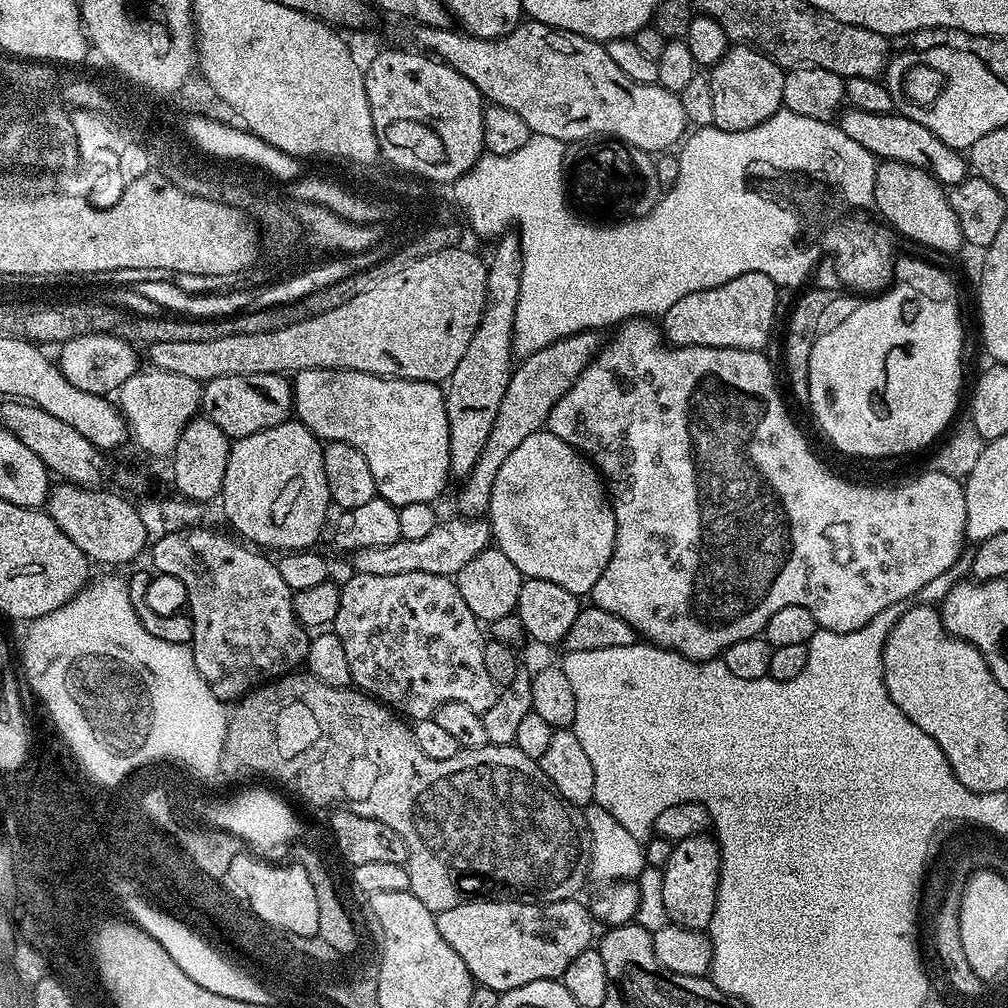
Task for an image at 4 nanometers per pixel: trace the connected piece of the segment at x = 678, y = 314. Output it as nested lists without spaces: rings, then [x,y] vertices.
[[[761,272],[742,274],[706,290],[678,298],[670,310],[663,313],[662,335],[667,343],[682,346],[714,346],[738,350],[760,350],[773,338],[772,327],[777,327],[774,316],[778,285]]]

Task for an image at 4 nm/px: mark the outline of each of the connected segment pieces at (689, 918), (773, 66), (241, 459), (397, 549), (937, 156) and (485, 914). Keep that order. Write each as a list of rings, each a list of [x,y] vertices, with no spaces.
[[[711,835],[691,836],[673,843],[670,862],[662,870],[664,885],[660,888],[660,900],[671,923],[683,928],[704,930],[714,918],[718,882],[720,881],[720,846]]]
[[[733,43],[706,72],[710,95],[713,96],[713,127],[745,132],[779,111],[784,101],[784,74],[785,69],[759,48],[746,43]]]
[[[290,418],[278,426],[258,430],[258,434],[232,440],[228,450],[226,474],[224,475],[224,516],[232,523],[237,537],[260,550],[308,550],[326,528],[326,512],[332,504],[332,495],[326,486],[326,466],[324,465],[324,444],[304,424]]]
[[[455,518],[456,520],[448,520],[445,522],[437,522],[434,530],[430,530],[430,534],[426,534],[423,538],[410,538],[409,540],[399,540],[390,546],[382,546],[381,548],[371,548],[370,550],[358,550],[351,553],[350,560],[352,560],[353,569],[356,572],[365,572],[366,574],[410,574],[411,572],[421,572],[422,574],[442,574],[443,576],[455,577],[458,570],[462,570],[462,566],[466,566],[466,562],[470,562],[470,558],[474,558],[486,550],[493,543],[492,538],[492,525],[484,518]]]
[[[849,107],[848,112],[841,111],[838,116],[838,126],[858,146],[870,150],[873,156],[880,160],[897,160],[906,162],[910,166],[918,166],[926,170],[935,180],[945,186],[955,186],[961,184],[969,175],[970,165],[963,155],[957,149],[946,146],[942,138],[926,126],[914,122],[910,118],[901,116],[895,111],[888,113],[868,113],[866,110],[858,110]]]
[[[473,898],[465,900],[463,904],[454,906],[454,910],[446,910],[445,912],[435,913],[436,925],[438,926],[438,934],[442,934],[442,938],[446,938],[446,942],[454,950],[454,954],[458,954],[458,958],[462,958],[462,962],[466,962],[466,970],[470,970],[473,981],[477,985],[493,988],[498,993],[509,992],[518,986],[526,986],[526,982],[538,982],[539,980],[560,980],[563,977],[566,966],[570,966],[570,962],[574,958],[578,958],[578,954],[582,954],[593,943],[592,940],[592,916],[588,913],[588,908],[584,904],[579,904],[579,899],[570,900],[550,900],[547,902],[525,902],[523,900],[498,900],[495,898]]]

